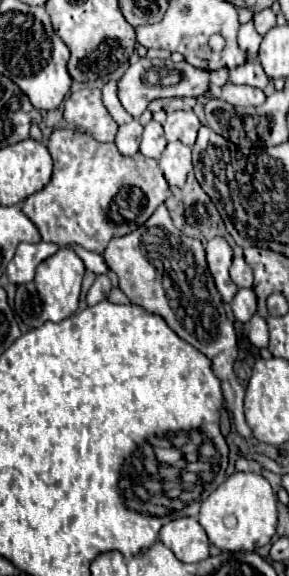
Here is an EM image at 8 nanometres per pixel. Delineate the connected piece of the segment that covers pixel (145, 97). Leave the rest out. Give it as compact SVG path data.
M138 59L136 63L132 63L124 77L118 83L118 97L120 103L124 105L124 109L138 119L150 101L160 99L160 97L200 97L208 93L208 71L202 71L198 67L190 67L190 63L180 61L180 63L172 63L168 59Z

